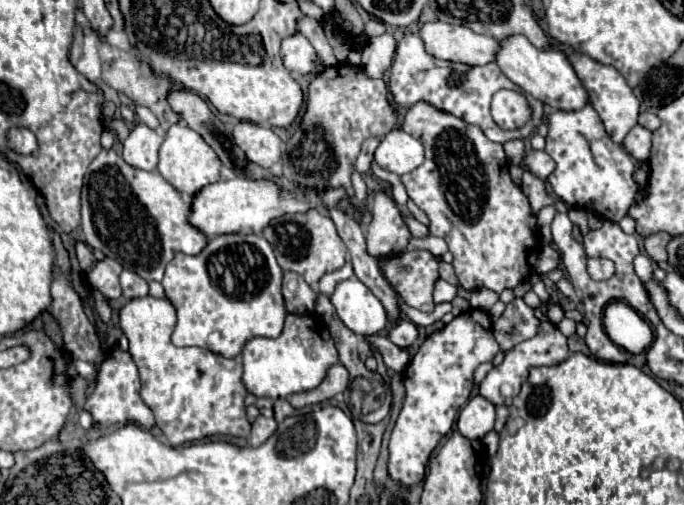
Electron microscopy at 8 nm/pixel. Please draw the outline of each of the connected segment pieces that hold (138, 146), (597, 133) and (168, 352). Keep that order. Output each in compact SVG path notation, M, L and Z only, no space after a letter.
M136 124L130 136L124 140L122 158L140 170L154 170L158 164L158 150L162 144L162 136L148 128L146 124Z
M592 106L578 112L550 112L546 122L548 134L544 150L556 162L554 172L548 176L554 194L572 208L590 210L604 220L620 222L638 194L638 186L632 178L632 156L622 148L622 144L616 144L606 134L602 120Z
M134 298L120 310L120 328L130 342L130 354L138 366L144 404L154 412L156 426L164 432L172 446L204 440L210 436L236 436L246 438L250 434L250 422L246 418L246 386L242 382L242 364L238 358L224 358L202 348L176 348L170 340L176 326L176 310L168 298Z

